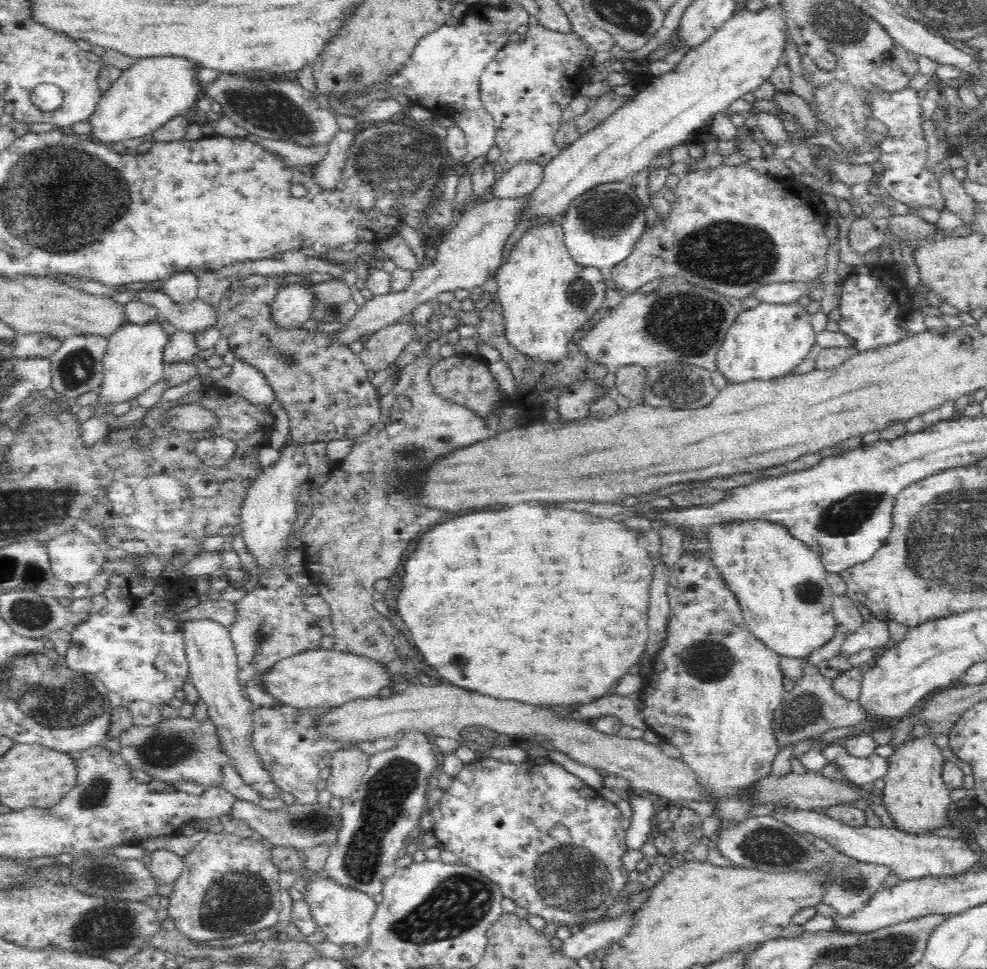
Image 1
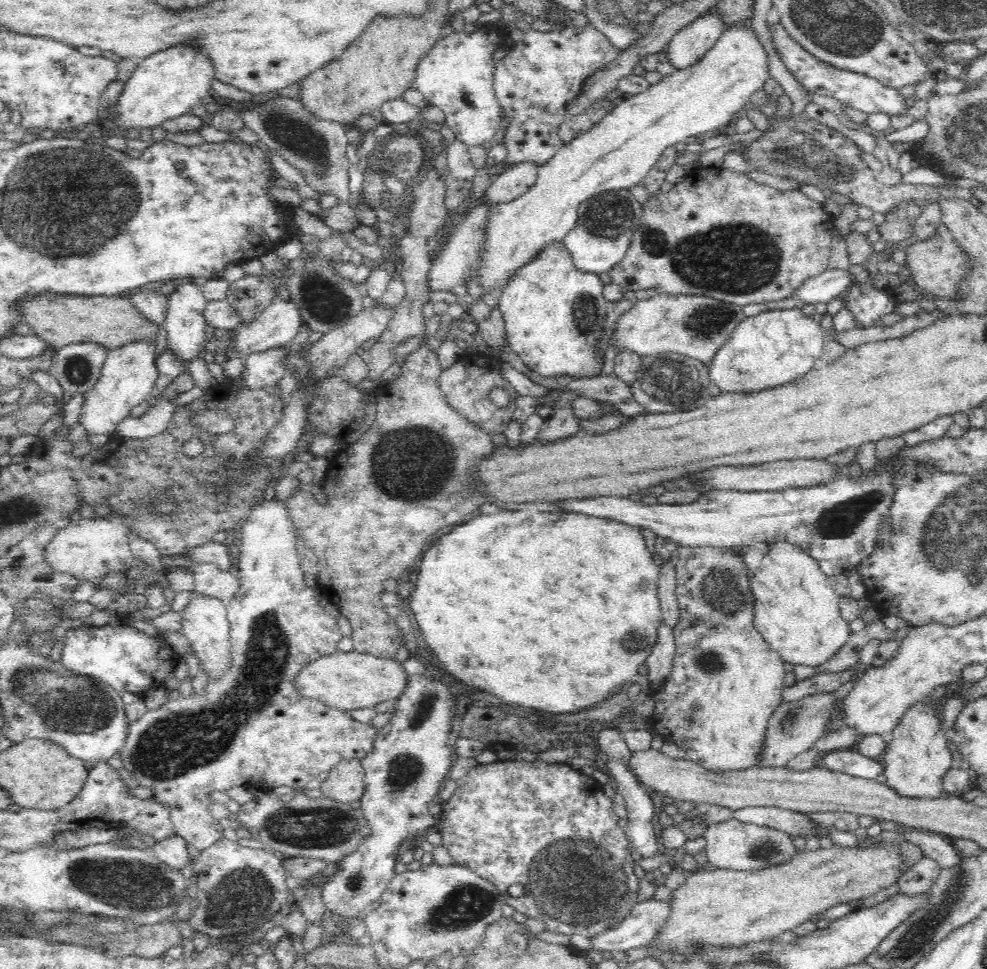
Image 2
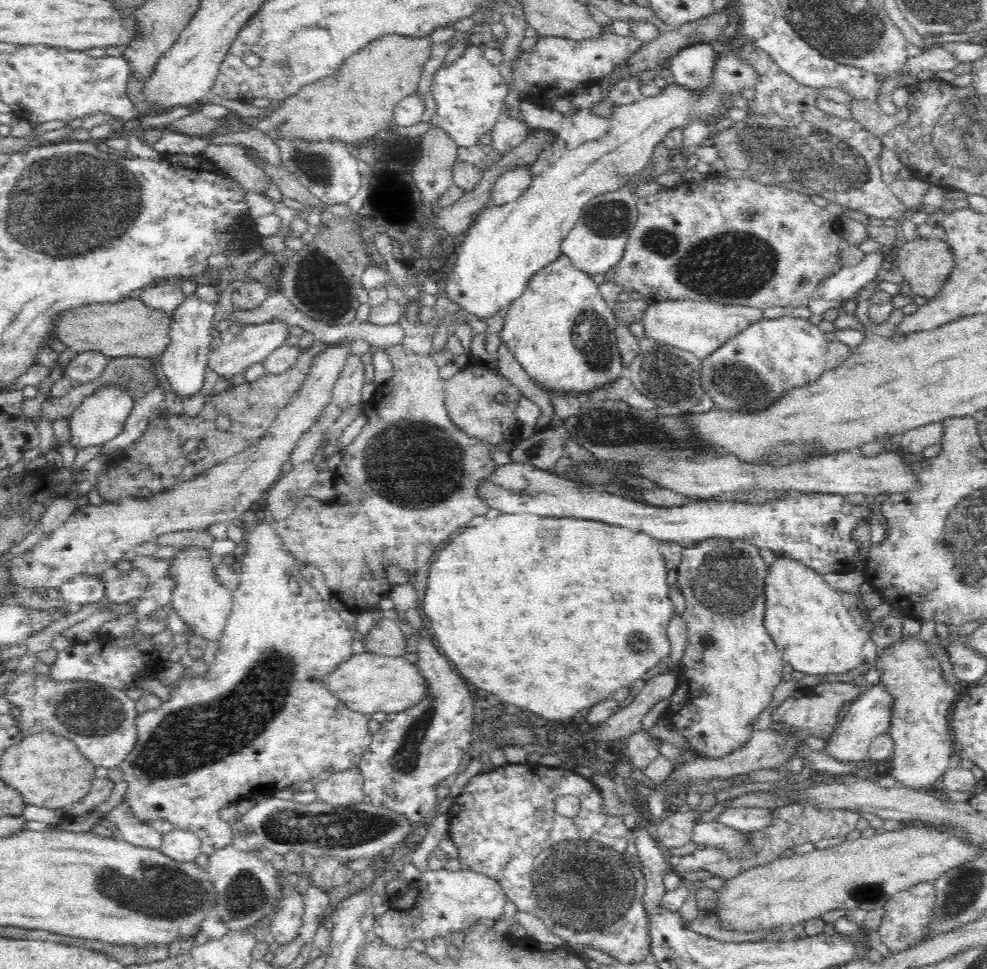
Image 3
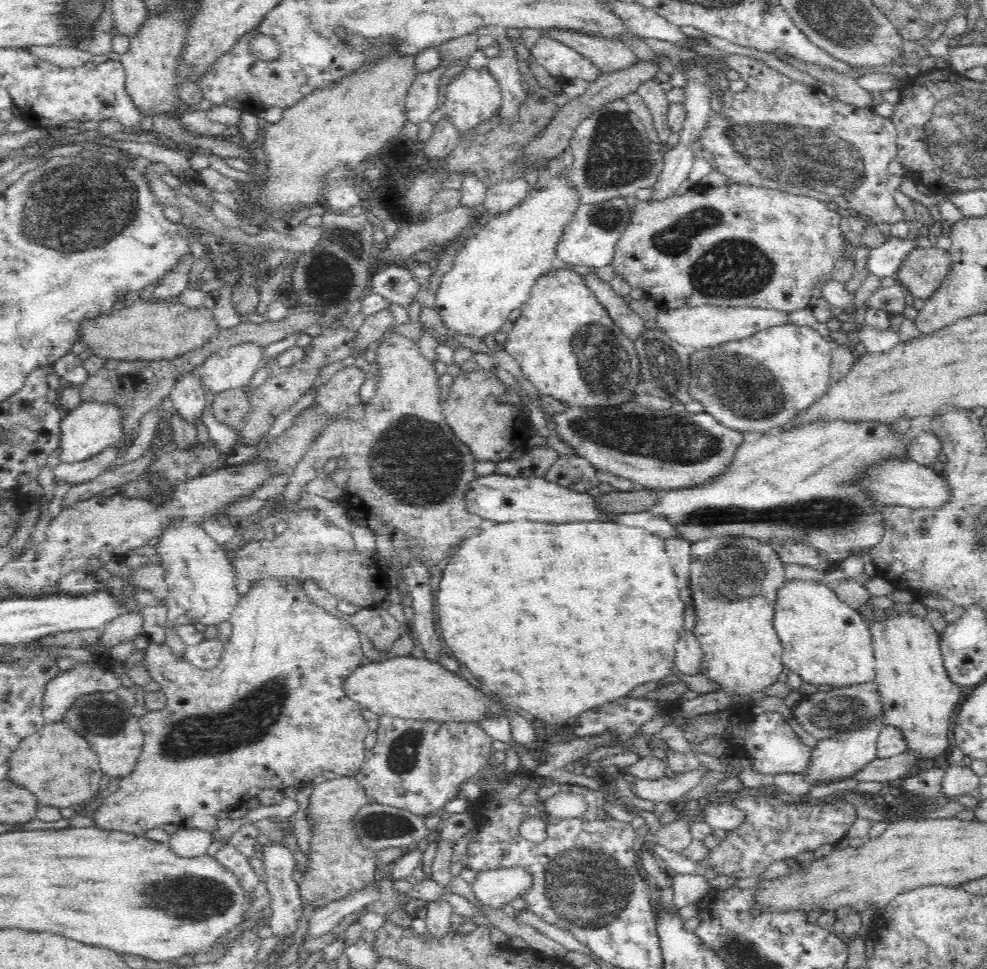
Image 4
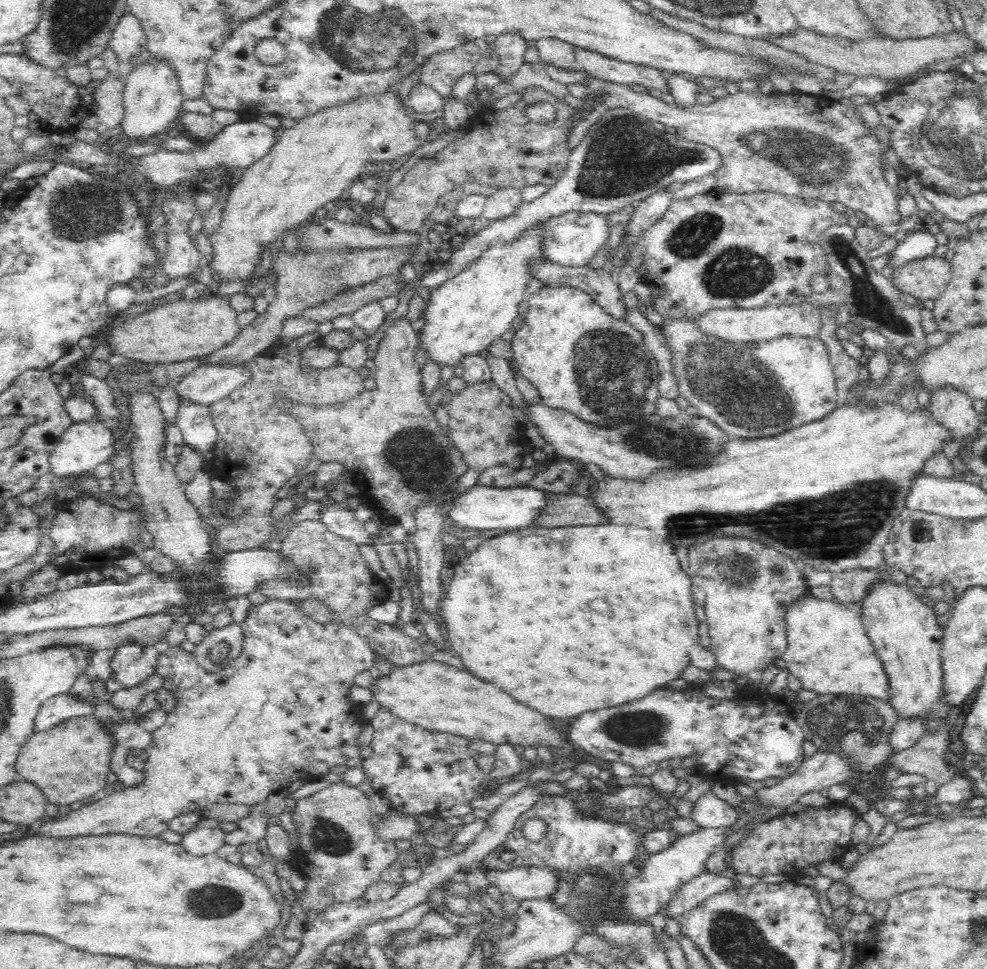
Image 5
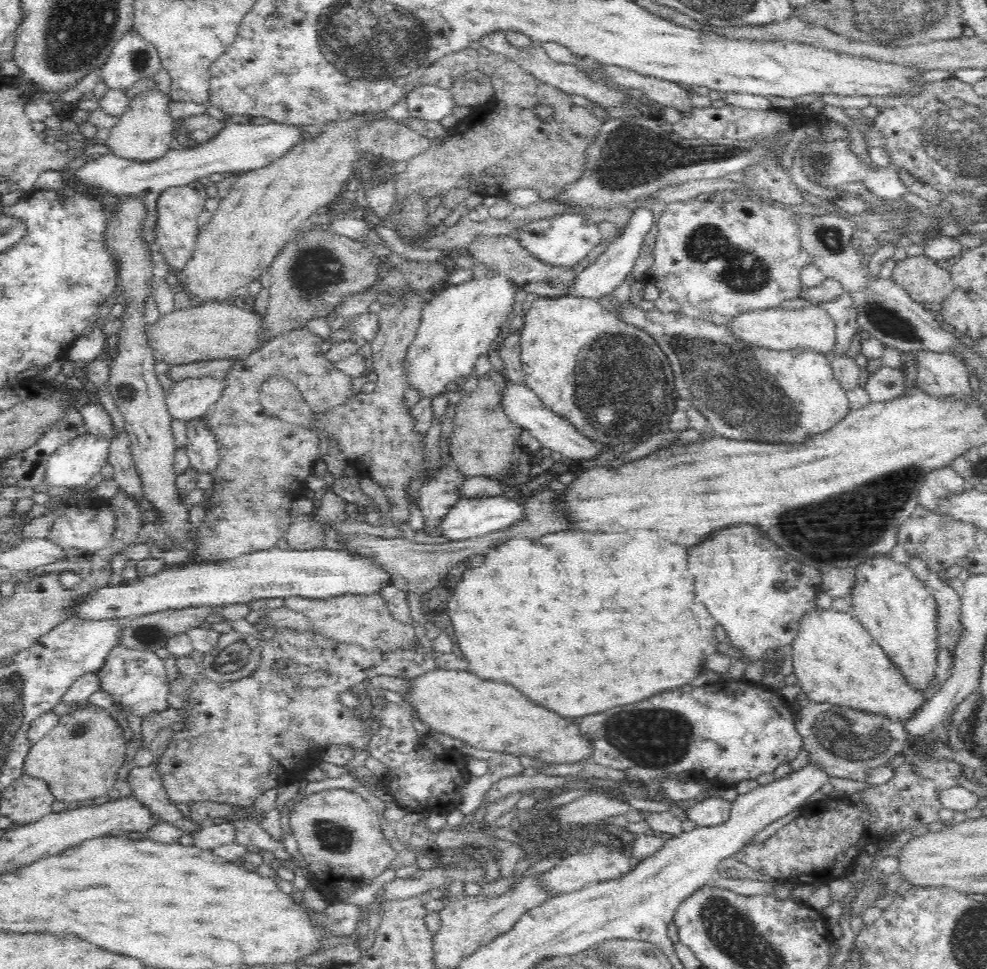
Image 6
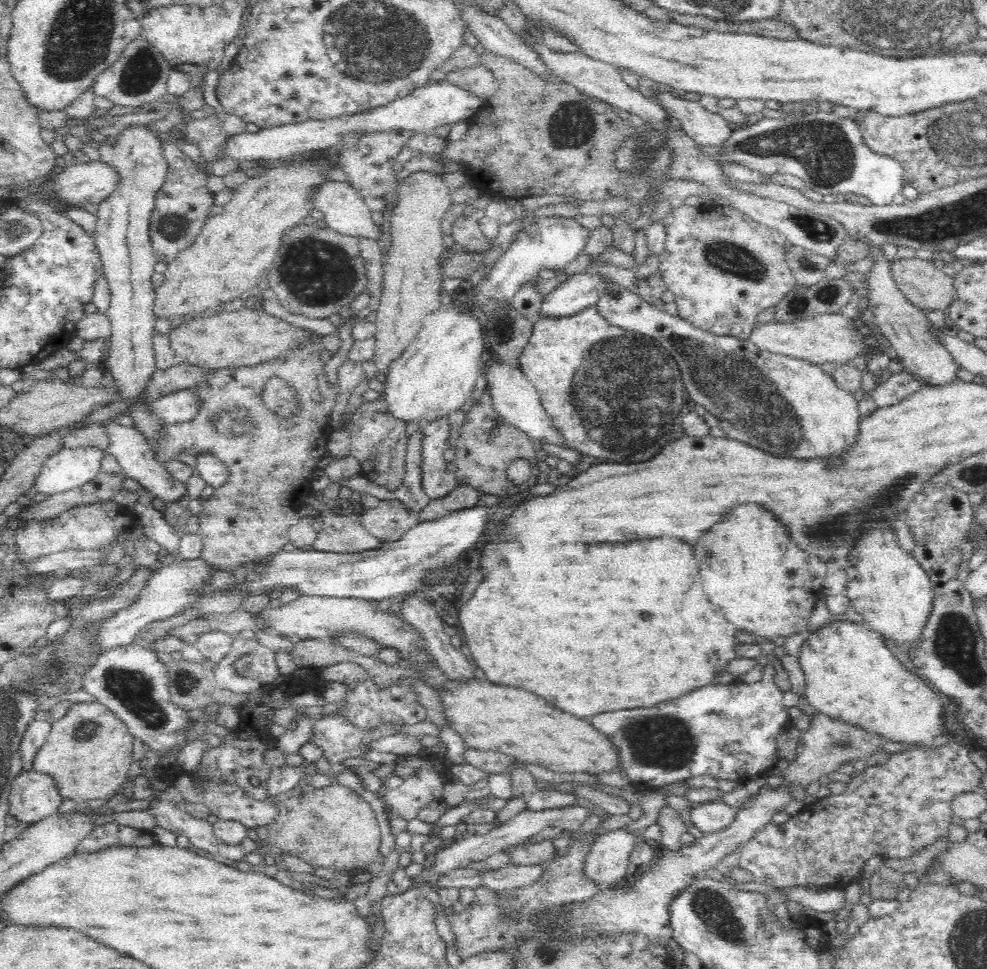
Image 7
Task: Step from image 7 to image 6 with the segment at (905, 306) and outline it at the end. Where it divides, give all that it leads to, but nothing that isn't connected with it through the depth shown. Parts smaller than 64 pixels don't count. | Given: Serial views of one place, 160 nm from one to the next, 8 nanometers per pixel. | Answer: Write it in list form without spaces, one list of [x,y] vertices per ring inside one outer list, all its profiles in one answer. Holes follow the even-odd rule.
[[[931,350],[914,351],[916,384],[930,395],[965,398],[970,394],[969,370],[957,355]]]

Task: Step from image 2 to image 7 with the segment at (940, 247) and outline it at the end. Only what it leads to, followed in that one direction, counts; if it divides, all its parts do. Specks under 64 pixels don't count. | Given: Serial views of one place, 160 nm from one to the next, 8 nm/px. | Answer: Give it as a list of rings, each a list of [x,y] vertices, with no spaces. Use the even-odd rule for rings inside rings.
[[[895,258],[891,273],[902,294],[923,311],[942,310],[945,313],[956,298],[953,276],[940,270],[932,260]]]

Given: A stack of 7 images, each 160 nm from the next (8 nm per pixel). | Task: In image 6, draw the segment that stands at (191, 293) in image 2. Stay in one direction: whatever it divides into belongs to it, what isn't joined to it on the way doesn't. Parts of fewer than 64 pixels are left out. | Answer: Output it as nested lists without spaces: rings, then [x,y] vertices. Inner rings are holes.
[[[197,419],[186,423],[187,442],[185,450],[190,460],[192,469],[200,474],[217,473],[220,465],[220,455],[216,439],[208,427],[205,426],[203,419]]]

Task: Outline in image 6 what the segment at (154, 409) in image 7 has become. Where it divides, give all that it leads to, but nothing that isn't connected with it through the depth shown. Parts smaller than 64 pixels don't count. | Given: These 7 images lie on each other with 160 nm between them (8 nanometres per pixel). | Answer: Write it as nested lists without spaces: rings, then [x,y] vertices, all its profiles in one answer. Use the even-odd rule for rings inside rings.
[[[204,376],[180,380],[165,394],[168,413],[172,419],[185,424],[203,419],[212,404],[220,399],[222,389],[220,378]]]

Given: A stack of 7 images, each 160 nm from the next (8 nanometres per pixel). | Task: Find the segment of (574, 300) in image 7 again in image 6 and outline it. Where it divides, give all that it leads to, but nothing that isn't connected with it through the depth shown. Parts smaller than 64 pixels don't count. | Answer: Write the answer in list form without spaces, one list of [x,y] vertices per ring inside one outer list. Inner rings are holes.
[[[642,208],[634,211],[622,234],[610,243],[600,256],[596,257],[594,263],[583,268],[574,277],[563,296],[599,300],[604,296],[608,296],[608,294],[612,294],[624,280],[629,280],[635,260],[638,258],[640,247],[643,245],[644,237],[649,232],[652,224],[655,224],[653,221],[654,214],[652,214],[651,208]]]

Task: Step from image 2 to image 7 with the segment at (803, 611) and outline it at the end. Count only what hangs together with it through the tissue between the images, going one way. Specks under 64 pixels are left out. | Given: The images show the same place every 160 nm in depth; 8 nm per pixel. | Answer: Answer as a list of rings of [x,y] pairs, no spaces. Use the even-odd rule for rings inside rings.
[[[846,620],[832,621],[816,632],[806,633],[800,650],[800,664],[805,675],[803,695],[810,706],[834,720],[877,734],[896,744],[928,746],[945,733],[944,702],[929,688],[888,642],[866,624]]]

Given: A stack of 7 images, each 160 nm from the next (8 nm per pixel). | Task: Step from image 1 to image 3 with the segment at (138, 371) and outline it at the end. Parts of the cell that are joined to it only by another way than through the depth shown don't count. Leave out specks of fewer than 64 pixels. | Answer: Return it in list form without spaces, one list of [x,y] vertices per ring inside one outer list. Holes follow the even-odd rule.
[[[104,386],[89,397],[81,406],[70,414],[70,442],[76,448],[88,448],[88,446],[102,446],[112,441],[122,430],[124,430],[127,419],[132,413],[136,402],[130,399],[130,393],[117,386]]]

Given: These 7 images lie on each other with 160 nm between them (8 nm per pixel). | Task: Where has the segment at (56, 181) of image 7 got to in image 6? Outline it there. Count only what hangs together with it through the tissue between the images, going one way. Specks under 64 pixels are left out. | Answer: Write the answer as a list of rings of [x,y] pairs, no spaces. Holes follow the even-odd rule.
[[[228,120],[224,128],[206,144],[181,148],[174,145],[164,158],[154,162],[136,162],[118,158],[112,153],[102,155],[71,174],[71,181],[81,190],[90,192],[96,188],[100,192],[108,192],[112,196],[123,198],[128,195],[138,195],[144,198],[149,207],[149,218],[144,224],[144,237],[154,245],[153,226],[156,220],[156,204],[158,195],[167,188],[185,185],[195,180],[204,180],[215,172],[229,175],[242,174],[246,171],[258,170],[272,164],[272,161],[282,158],[291,152],[306,136],[302,125],[287,125],[271,122],[263,125],[233,123]]]

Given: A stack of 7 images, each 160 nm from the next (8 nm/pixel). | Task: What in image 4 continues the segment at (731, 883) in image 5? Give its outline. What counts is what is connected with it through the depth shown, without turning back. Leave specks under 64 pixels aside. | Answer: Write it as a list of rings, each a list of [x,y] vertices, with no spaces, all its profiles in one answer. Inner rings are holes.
[[[673,874],[672,890],[674,891],[673,902],[676,909],[684,909],[691,906],[692,900],[699,904],[711,896],[712,886],[710,880],[701,875],[692,877],[690,874]]]

